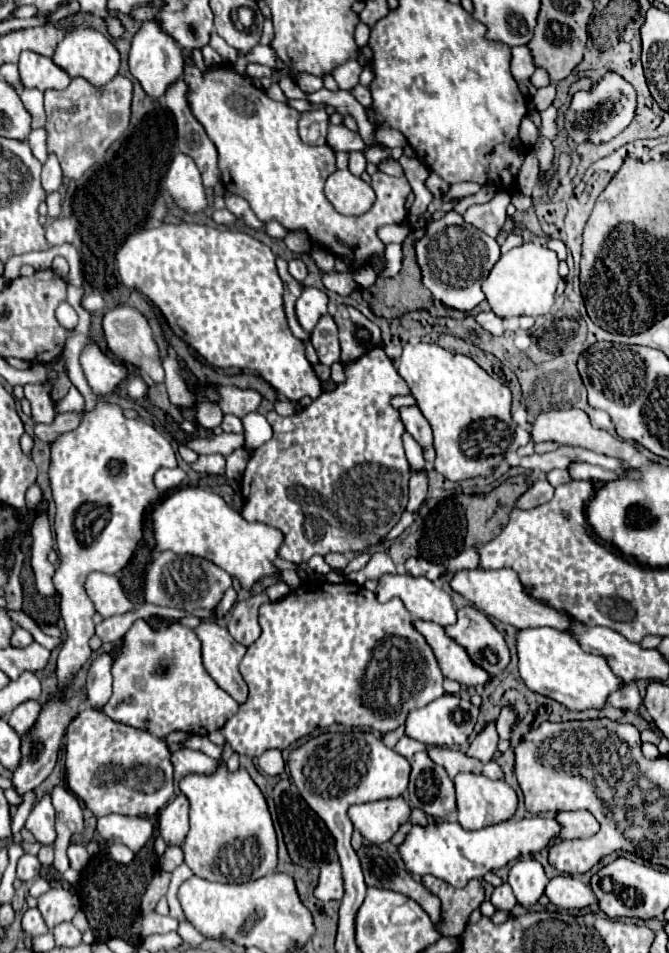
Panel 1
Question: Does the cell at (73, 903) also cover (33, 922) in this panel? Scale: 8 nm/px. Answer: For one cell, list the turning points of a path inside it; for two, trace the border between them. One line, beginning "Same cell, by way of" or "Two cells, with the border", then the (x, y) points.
Two cells, with the border (38, 907), (51, 931)

